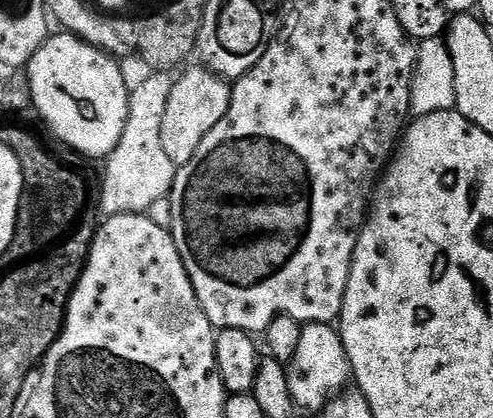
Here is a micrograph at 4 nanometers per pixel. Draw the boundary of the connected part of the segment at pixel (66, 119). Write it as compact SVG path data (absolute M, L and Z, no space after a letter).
M57 33L46 38L27 63L32 105L35 110L37 106L59 141L89 158L104 159L119 144L127 124L130 83L125 83L115 57L90 46L76 34Z

